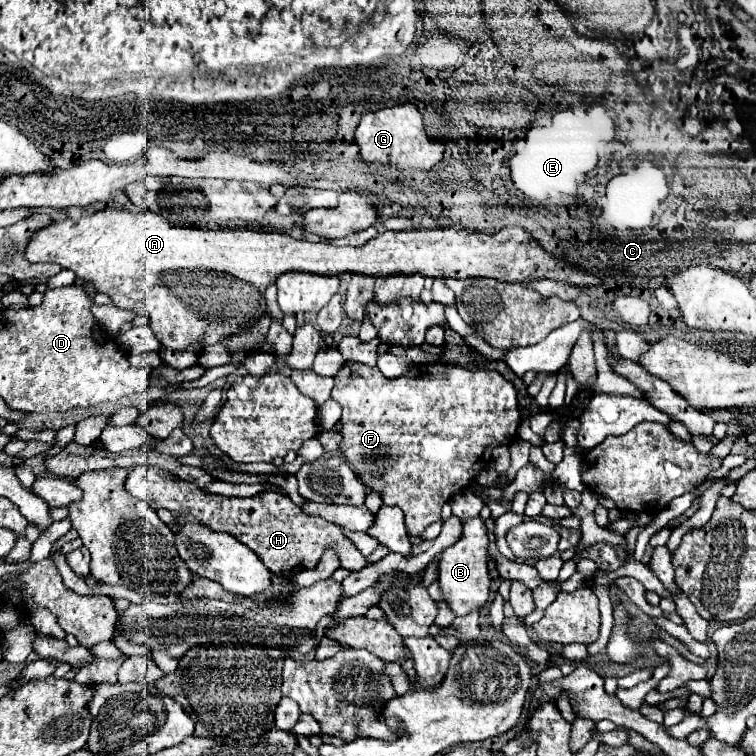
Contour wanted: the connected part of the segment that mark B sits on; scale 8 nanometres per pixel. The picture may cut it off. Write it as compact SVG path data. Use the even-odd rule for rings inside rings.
M477 516L477 518L471 518L471 520L463 522L461 540L441 554L441 560L437 564L437 570L439 570L437 582L439 582L439 588L441 588L443 600L449 604L449 608L455 616L471 614L471 612L479 610L489 600L487 542L489 542L487 540L487 528L485 528L483 520Z

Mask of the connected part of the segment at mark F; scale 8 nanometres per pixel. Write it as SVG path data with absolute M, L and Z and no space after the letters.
M345 362L343 368L335 374L335 386L331 392L331 398L341 404L343 414L341 414L341 444L339 444L339 452L343 454L343 458L347 460L347 464L353 468L353 472L359 476L359 480L363 482L365 488L377 492L383 500L383 506L399 506L405 512L405 524L407 524L407 532L411 536L421 536L423 530L431 524L441 520L441 508L445 502L449 502L457 492L465 490L471 482L475 482L475 476L485 468L487 464L487 450L497 448L501 444L511 444L513 438L517 436L517 428L519 428L519 410L517 410L517 390L513 386L513 382L505 380L497 370L477 370L471 372L467 368L461 366L445 366L445 364L417 364L413 370L409 370L407 374L399 376L399 378L387 378L383 376L377 368L369 368L361 362Z

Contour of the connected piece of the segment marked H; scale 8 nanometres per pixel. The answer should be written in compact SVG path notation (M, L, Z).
M137 466L129 470L125 478L125 490L135 498L145 500L153 508L167 508L175 516L187 514L215 532L231 534L251 548L275 574L293 576L301 570L313 568L325 550L333 550L339 556L341 566L349 572L359 572L369 564L337 524L331 524L319 516L305 516L303 510L281 492L259 492L249 498L209 494L195 484L155 466Z

